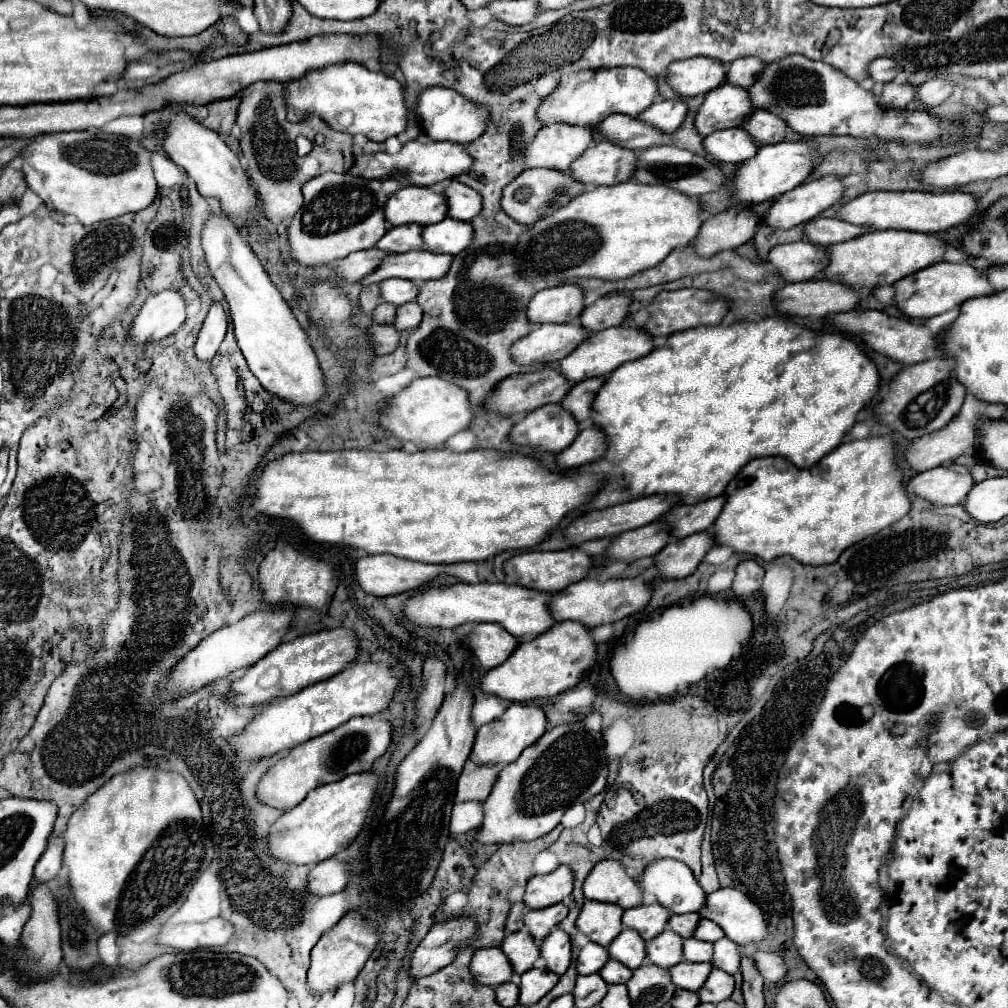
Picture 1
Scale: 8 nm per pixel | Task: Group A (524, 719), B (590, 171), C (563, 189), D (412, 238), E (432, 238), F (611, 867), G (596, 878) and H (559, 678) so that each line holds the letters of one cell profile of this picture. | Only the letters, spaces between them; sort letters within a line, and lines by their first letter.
A
B
C
D
E
F G
H

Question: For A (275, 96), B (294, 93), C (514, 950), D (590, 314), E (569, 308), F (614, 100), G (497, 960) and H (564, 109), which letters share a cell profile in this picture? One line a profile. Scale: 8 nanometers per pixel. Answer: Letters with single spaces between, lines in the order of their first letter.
A
B
C
D
E
F H
G

